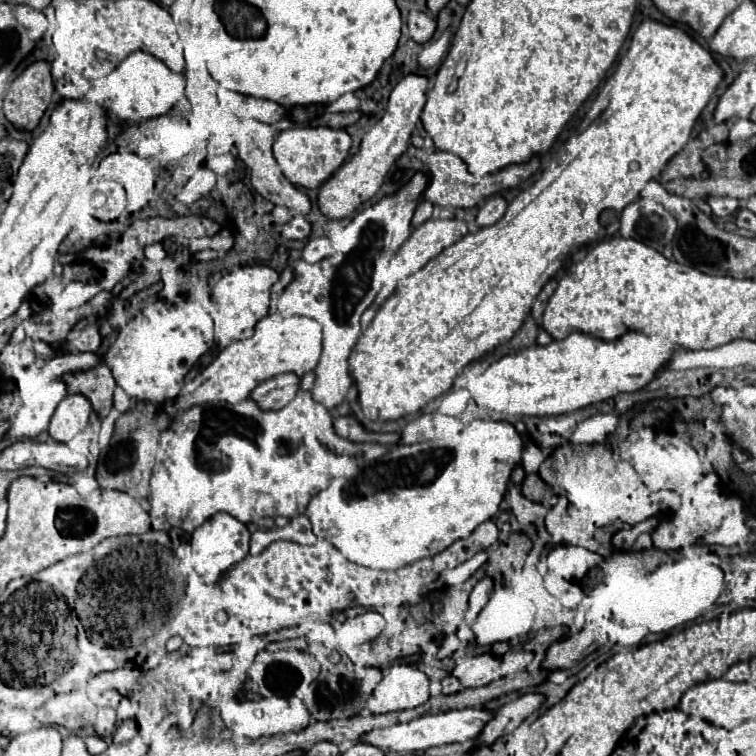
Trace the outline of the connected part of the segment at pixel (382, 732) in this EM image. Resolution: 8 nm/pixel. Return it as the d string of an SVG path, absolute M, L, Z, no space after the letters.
M460 709L460 711L450 711L450 713L438 713L438 715L422 715L416 717L408 723L396 723L384 729L374 729L368 731L362 741L368 745L376 745L386 753L414 753L414 751L424 751L434 745L446 745L446 743L464 743L468 739L474 739L484 723L490 719L490 715L482 709Z

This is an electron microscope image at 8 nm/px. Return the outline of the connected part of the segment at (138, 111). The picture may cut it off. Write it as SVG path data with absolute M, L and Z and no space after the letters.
M136 51L128 55L106 79L102 85L102 105L124 121L150 119L170 111L170 107L180 101L184 91L184 77L172 73L160 59Z

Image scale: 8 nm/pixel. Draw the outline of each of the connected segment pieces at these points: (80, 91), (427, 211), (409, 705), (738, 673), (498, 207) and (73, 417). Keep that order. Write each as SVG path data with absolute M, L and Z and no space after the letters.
M60 59L52 63L52 77L56 85L56 93L64 99L84 99L86 93L92 89L92 83L84 79L80 73L72 71L66 63Z
M420 201L420 205L418 205L418 209L416 209L416 213L414 213L414 227L418 227L418 225L422 225L424 221L428 221L430 217L432 217L432 213L434 213L434 203L432 201Z
M392 665L372 691L366 709L374 715L400 709L414 709L430 699L428 677L410 665Z
M744 661L734 663L734 665L728 669L728 673L724 675L724 679L726 679L726 681L746 681L746 679L748 679L748 665L746 665Z
M490 195L490 197L484 199L484 203L480 205L476 223L478 223L480 227L486 227L486 225L496 223L496 221L506 213L506 207L508 207L508 201L506 201L502 195Z
M68 395L60 401L56 407L50 425L48 425L48 435L60 443L74 439L80 431L86 429L88 419L90 419L90 403L82 395Z

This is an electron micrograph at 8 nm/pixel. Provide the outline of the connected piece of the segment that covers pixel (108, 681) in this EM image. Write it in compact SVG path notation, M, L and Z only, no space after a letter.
M114 669L114 671L102 671L96 675L96 683L88 685L88 687L96 687L100 693L102 691L118 691L120 695L126 695L132 687L132 683L138 677L138 669Z

